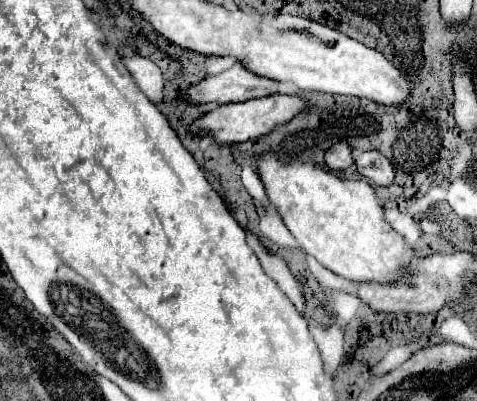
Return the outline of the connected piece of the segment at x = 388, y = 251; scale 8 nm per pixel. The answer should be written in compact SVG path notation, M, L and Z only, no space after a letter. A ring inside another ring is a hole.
M274 151L256 159L270 205L280 213L304 253L350 281L396 281L416 257L404 239L384 221L382 205L362 179L340 179L314 161L282 161Z

